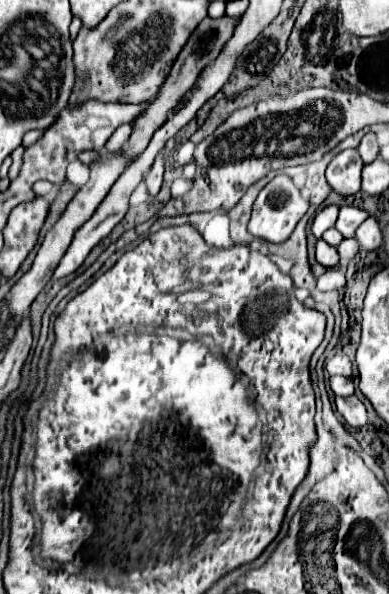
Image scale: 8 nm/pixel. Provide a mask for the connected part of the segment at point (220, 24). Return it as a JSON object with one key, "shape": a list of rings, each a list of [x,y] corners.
{"shape":[[[223,16],[223,18],[217,18],[217,20],[205,18],[205,20],[197,26],[197,30],[193,32],[193,36],[189,38],[189,42],[185,44],[185,48],[181,50],[179,58],[175,60],[175,64],[173,64],[173,68],[171,68],[171,74],[167,76],[163,88],[159,90],[159,94],[155,96],[155,100],[149,102],[149,106],[145,108],[145,112],[135,120],[135,122],[137,122],[137,128],[133,130],[129,142],[123,146],[125,152],[129,152],[129,154],[135,158],[137,154],[141,154],[141,150],[147,148],[147,144],[149,144],[149,140],[151,140],[151,136],[153,136],[153,132],[155,132],[161,124],[165,124],[169,112],[171,112],[171,110],[177,106],[177,102],[191,90],[191,86],[195,84],[195,80],[197,80],[197,76],[201,74],[201,70],[203,70],[207,64],[211,64],[211,62],[219,56],[219,52],[221,52],[223,46],[227,44],[229,36],[233,36],[233,30],[235,30],[235,26],[237,26],[239,20],[241,20],[241,18],[231,18],[231,16]]]}

